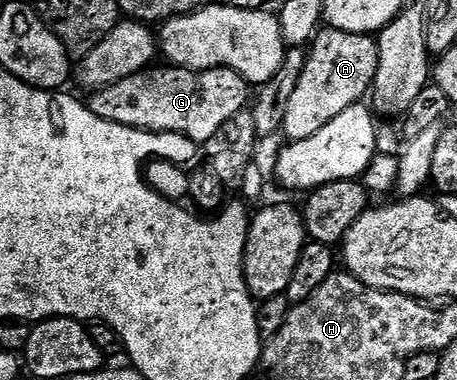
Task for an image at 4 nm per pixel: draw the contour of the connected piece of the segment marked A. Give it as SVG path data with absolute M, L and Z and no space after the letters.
M332 27L320 30L309 44L303 72L285 110L282 134L287 134L291 141L313 137L333 117L360 102L372 90L378 56L379 45L372 36L345 33Z

